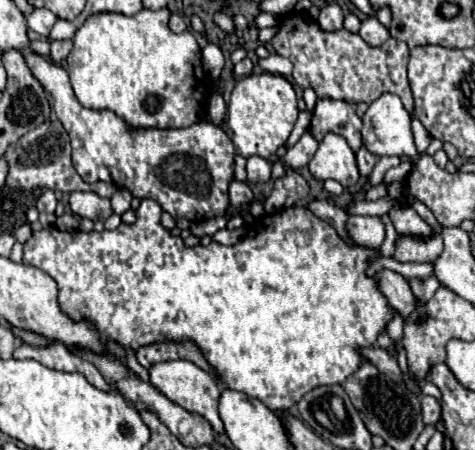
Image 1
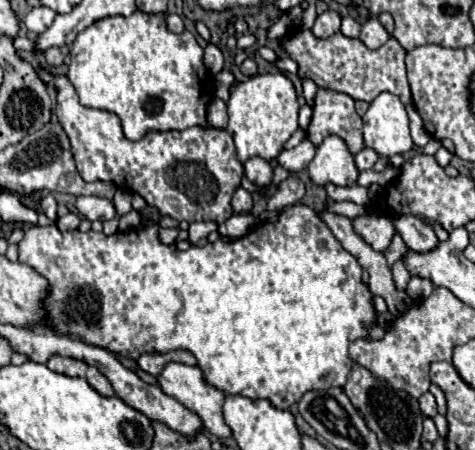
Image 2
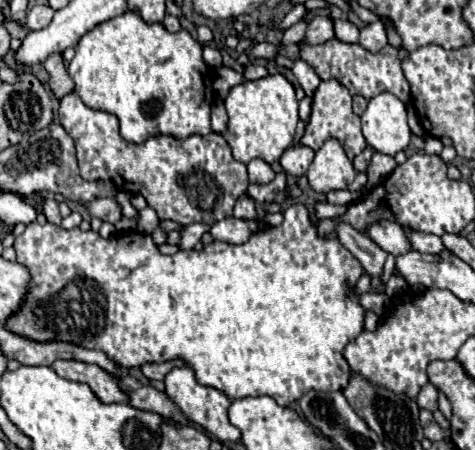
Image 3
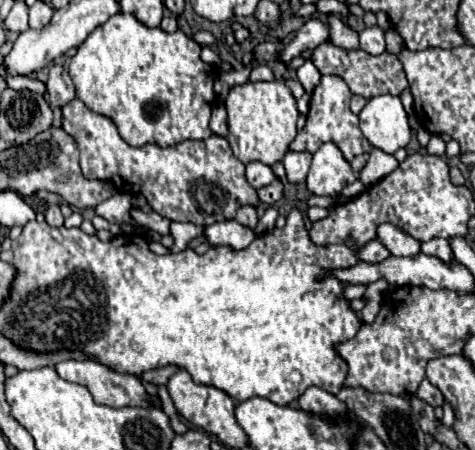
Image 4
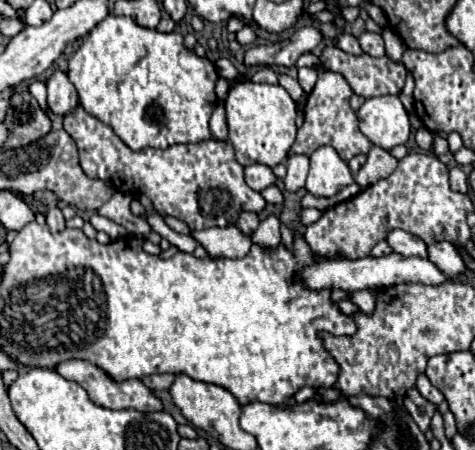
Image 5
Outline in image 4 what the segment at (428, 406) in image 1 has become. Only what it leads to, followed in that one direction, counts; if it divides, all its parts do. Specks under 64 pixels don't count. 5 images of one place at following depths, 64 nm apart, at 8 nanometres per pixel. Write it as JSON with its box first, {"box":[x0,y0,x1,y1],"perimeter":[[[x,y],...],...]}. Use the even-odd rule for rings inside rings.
{"box":[416,380,444,408],"perimeter":[[[422,380],[416,396],[418,396],[422,402],[426,402],[426,404],[430,404],[430,406],[434,406],[434,408],[436,408],[436,406],[442,406],[442,402],[444,402],[442,392],[440,392],[436,386],[432,386],[428,380]]]}

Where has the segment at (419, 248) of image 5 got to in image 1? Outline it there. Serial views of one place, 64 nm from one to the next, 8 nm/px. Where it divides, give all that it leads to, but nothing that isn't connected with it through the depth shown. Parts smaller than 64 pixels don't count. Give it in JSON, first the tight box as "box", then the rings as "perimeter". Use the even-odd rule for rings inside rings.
{"box":[346,216,386,248],"perimeter":[[[348,216],[346,232],[356,244],[364,244],[368,248],[380,248],[386,236],[384,224],[378,216]]]}

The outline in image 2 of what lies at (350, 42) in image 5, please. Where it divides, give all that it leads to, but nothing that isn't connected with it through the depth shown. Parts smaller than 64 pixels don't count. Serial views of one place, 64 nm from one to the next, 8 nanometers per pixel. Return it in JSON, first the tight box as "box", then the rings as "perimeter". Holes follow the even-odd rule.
{"box":[340,16,360,38],"perimeter":[[[346,16],[346,18],[342,18],[342,28],[340,28],[340,32],[346,34],[346,36],[356,38],[358,32],[360,32],[360,24],[358,24],[352,16]]]}

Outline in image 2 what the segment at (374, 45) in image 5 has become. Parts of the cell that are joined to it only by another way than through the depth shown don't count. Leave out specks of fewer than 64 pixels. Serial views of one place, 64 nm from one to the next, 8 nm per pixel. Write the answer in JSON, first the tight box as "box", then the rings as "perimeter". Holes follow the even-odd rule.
{"box":[360,16,390,50],"perimeter":[[[376,16],[368,18],[368,20],[366,20],[366,24],[362,24],[360,40],[362,40],[368,48],[372,48],[372,50],[380,48],[388,38],[390,38],[390,34],[384,30],[384,26],[378,22],[378,18],[376,18]]]}

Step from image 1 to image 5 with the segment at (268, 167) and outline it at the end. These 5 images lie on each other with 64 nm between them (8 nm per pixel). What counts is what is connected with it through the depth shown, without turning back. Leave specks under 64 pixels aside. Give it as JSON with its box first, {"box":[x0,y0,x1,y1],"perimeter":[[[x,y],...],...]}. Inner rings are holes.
{"box":[244,164,276,192],"perimeter":[[[250,164],[250,166],[246,166],[244,172],[246,172],[246,184],[256,192],[260,192],[276,182],[272,168],[268,168],[264,164]]]}

